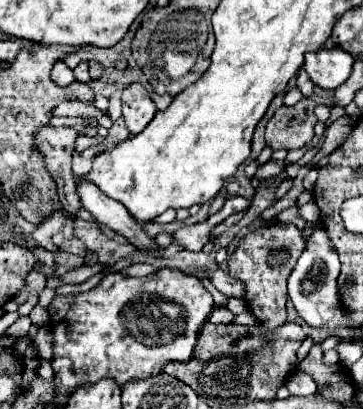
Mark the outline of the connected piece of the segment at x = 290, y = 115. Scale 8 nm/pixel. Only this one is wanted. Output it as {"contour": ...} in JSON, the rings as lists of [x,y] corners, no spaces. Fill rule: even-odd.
{"contour":[[[303,98],[295,106],[281,106],[267,122],[267,146],[271,146],[273,150],[305,148],[311,142],[313,126],[317,124],[313,110],[315,102],[311,98]]]}

